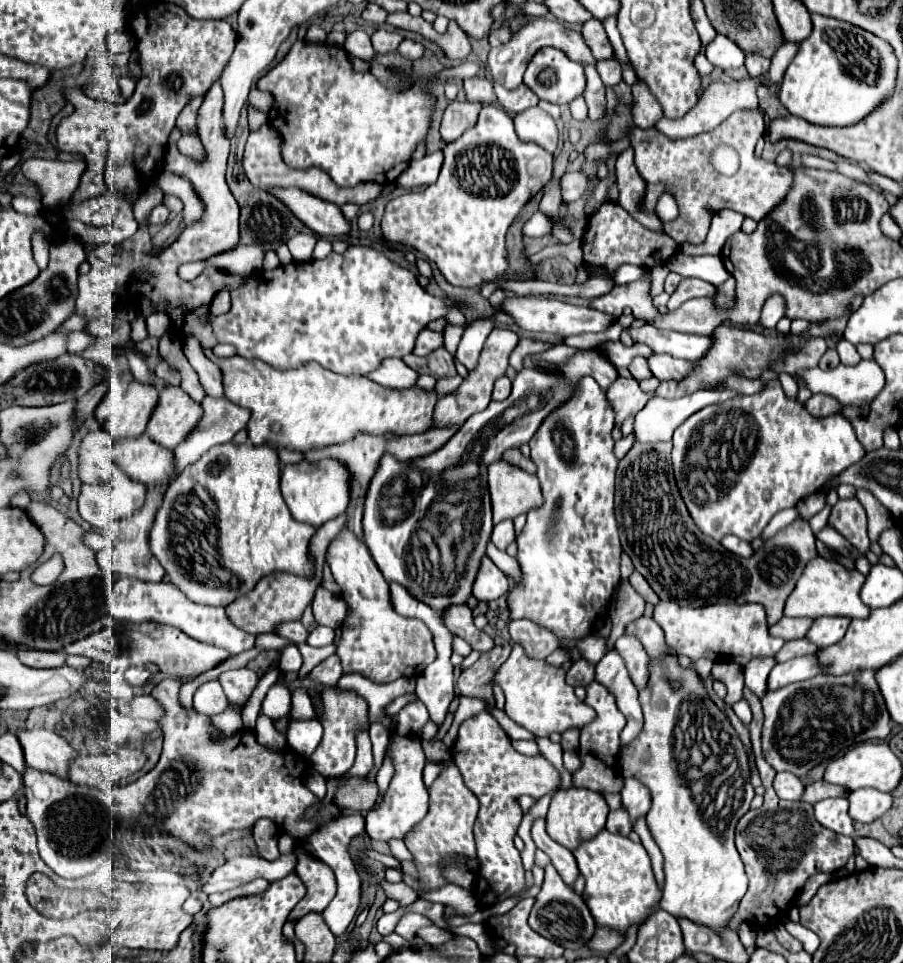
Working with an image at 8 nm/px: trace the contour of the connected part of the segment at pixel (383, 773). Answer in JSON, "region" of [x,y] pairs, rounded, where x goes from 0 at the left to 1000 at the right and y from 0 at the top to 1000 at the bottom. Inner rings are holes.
{"region":[[[426,786],[426,790],[424,790],[422,799],[417,801],[417,807],[415,807],[415,811],[417,811],[420,819],[422,819],[422,826],[420,826],[420,830],[417,830],[417,834],[420,834],[420,832],[424,830],[424,823],[429,821],[429,815],[431,815],[431,786]]]}

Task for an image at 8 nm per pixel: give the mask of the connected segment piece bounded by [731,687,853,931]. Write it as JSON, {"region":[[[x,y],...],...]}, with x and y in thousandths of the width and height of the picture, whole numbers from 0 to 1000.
{"region":[[[827,713],[823,722],[827,724],[834,736],[834,749],[829,751],[829,761],[838,786],[838,799],[843,803],[843,811],[847,817],[847,826],[845,826],[847,832],[843,840],[827,842],[814,859],[814,880],[823,892],[825,907],[829,909],[829,923],[821,934],[818,946],[810,956],[810,963],[814,967],[821,956],[849,963],[849,961],[858,961],[865,948],[869,954],[883,925],[891,919],[891,915],[900,907],[905,904],[925,907],[927,902],[934,902],[938,892],[945,888],[945,871],[936,867],[927,867],[914,861],[911,857],[907,857],[900,848],[900,838],[896,834],[867,832],[860,828],[856,819],[858,799],[854,799],[854,794],[849,794],[849,790],[843,784],[843,753],[845,753],[843,728]]]}

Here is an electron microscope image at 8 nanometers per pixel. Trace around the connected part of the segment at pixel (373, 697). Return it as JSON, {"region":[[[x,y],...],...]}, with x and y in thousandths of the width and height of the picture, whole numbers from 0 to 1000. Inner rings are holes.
{"region":[[[382,699],[375,709],[378,715],[391,715],[391,720],[402,722],[402,726],[409,732],[409,740],[411,740],[411,751],[422,751],[426,755],[433,755],[433,747],[426,740],[426,734],[442,722],[449,720],[457,720],[460,718],[460,705],[437,705],[433,709],[413,709],[409,705],[404,705],[398,699]]]}

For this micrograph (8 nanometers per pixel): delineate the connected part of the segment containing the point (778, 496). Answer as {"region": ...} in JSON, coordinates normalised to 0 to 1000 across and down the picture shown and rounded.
{"region":[[[852,396],[847,400],[847,404],[843,408],[836,408],[836,410],[821,410],[816,414],[810,414],[810,416],[803,416],[798,421],[785,421],[783,425],[776,425],[772,429],[767,429],[763,435],[759,435],[745,450],[745,466],[743,466],[743,477],[745,477],[745,489],[748,489],[748,499],[750,499],[750,506],[752,506],[752,512],[767,537],[767,541],[774,545],[774,549],[779,549],[781,556],[790,558],[792,562],[798,562],[803,556],[814,556],[818,560],[825,560],[825,562],[834,562],[838,558],[843,558],[843,551],[847,549],[847,545],[854,541],[854,537],[860,533],[860,531],[867,531],[867,529],[874,529],[874,526],[880,526],[883,520],[887,520],[889,516],[907,510],[914,499],[920,495],[920,493],[927,493],[931,491],[934,487],[938,487],[940,483],[949,481],[951,475],[958,472],[958,466],[956,462],[949,458],[947,454],[947,448],[945,448],[945,441],[936,435],[936,433],[929,433],[929,431],[920,431],[920,433],[909,433],[909,435],[903,435],[898,433],[889,421],[885,416],[876,416],[869,412],[867,404],[865,404],[865,398],[863,396]]]}

